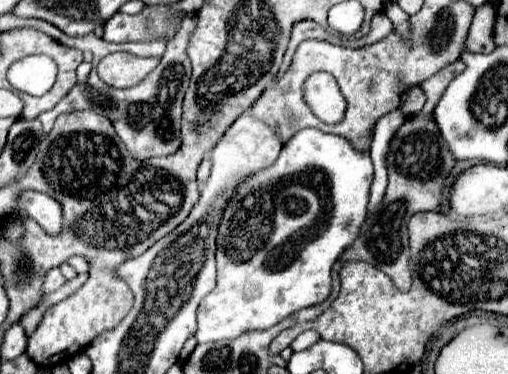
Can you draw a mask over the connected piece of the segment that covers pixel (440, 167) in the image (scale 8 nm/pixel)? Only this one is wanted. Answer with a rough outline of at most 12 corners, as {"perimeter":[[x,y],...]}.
{"perimeter":[[454,61],[418,85],[386,155],[388,187],[344,261],[378,265],[408,291],[406,225],[436,211],[456,159],[432,111],[464,71]]}

